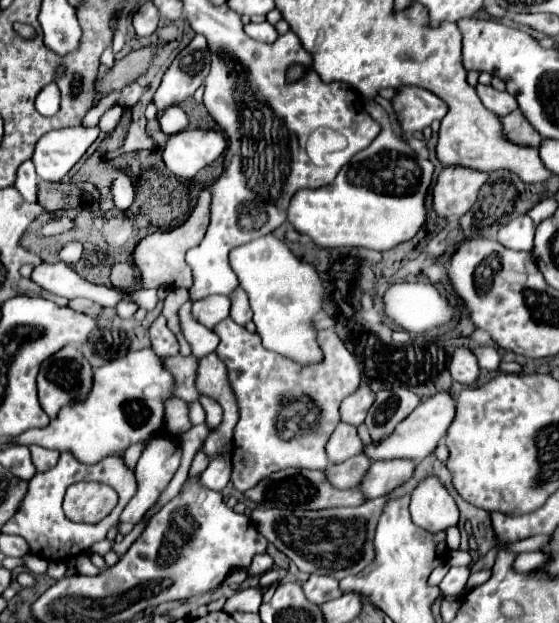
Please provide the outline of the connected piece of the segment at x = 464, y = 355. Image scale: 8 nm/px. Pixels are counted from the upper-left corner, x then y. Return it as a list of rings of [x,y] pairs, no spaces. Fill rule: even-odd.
[[[456,348],[456,352],[452,354],[452,360],[450,360],[452,380],[470,386],[476,382],[478,374],[480,374],[480,368],[476,364],[474,354],[468,348]]]

